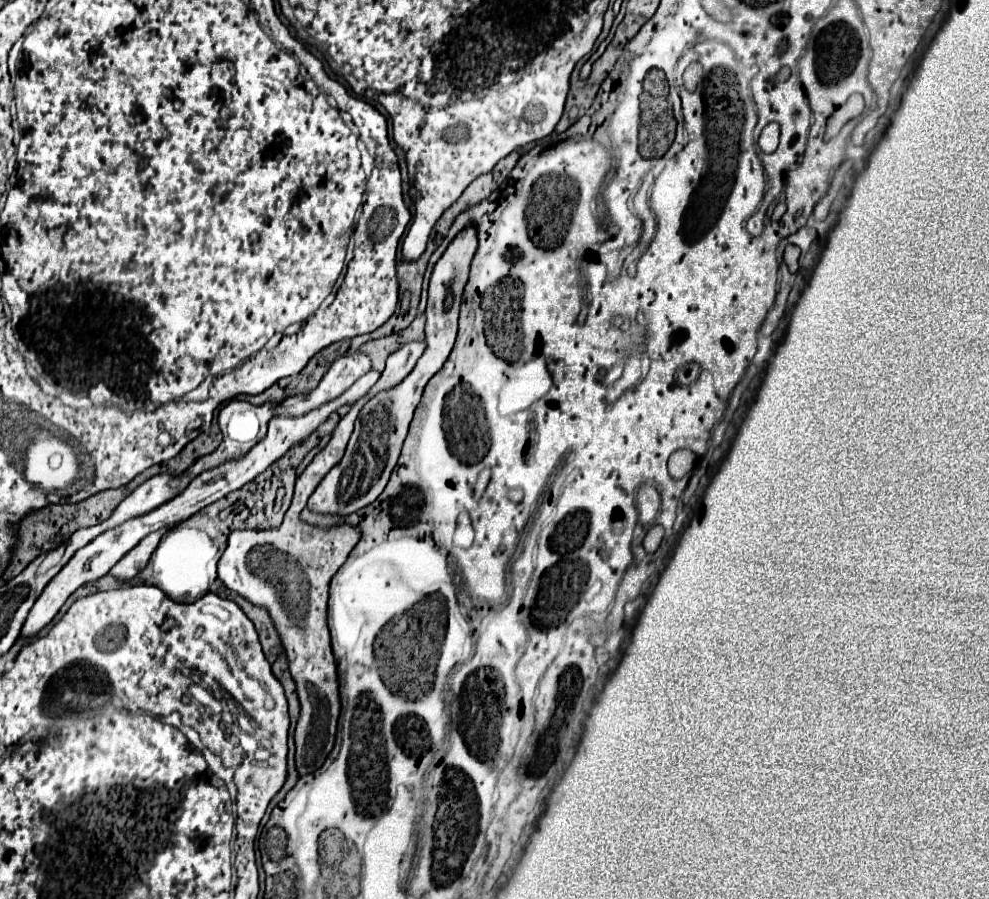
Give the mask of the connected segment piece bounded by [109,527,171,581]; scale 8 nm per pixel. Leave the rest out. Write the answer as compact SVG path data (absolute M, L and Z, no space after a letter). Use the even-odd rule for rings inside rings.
M165 527L163 531L155 531L151 535L147 535L145 539L139 541L137 547L133 547L109 573L121 581L127 581L127 579L133 579L149 561L151 553L155 551L155 547L159 545L159 539L169 531L171 527Z

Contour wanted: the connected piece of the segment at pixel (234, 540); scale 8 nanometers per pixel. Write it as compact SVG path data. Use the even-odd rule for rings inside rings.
M411 341L401 345L387 357L387 367L381 373L379 381L361 401L357 401L357 405L351 406L345 417L341 417L325 449L321 449L307 465L307 469L297 477L295 495L291 507L285 513L283 523L277 529L233 531L227 539L227 549L219 559L219 579L225 583L225 587L237 591L253 605L265 607L271 613L275 629L279 631L283 647L287 651L291 677L297 683L297 693L301 701L301 717L295 729L295 767L299 777L317 771L335 743L341 701L337 663L331 651L331 635L327 624L329 584L331 577L345 563L345 559L361 539L361 531L349 523L339 523L329 529L323 529L301 521L299 513L305 509L309 495L315 491L315 485L335 463L341 461L345 445L353 431L353 423L365 401L375 397L379 391L391 389L399 381L403 381L411 373L423 351L425 341ZM303 655L307 655L307 691L303 691Z

